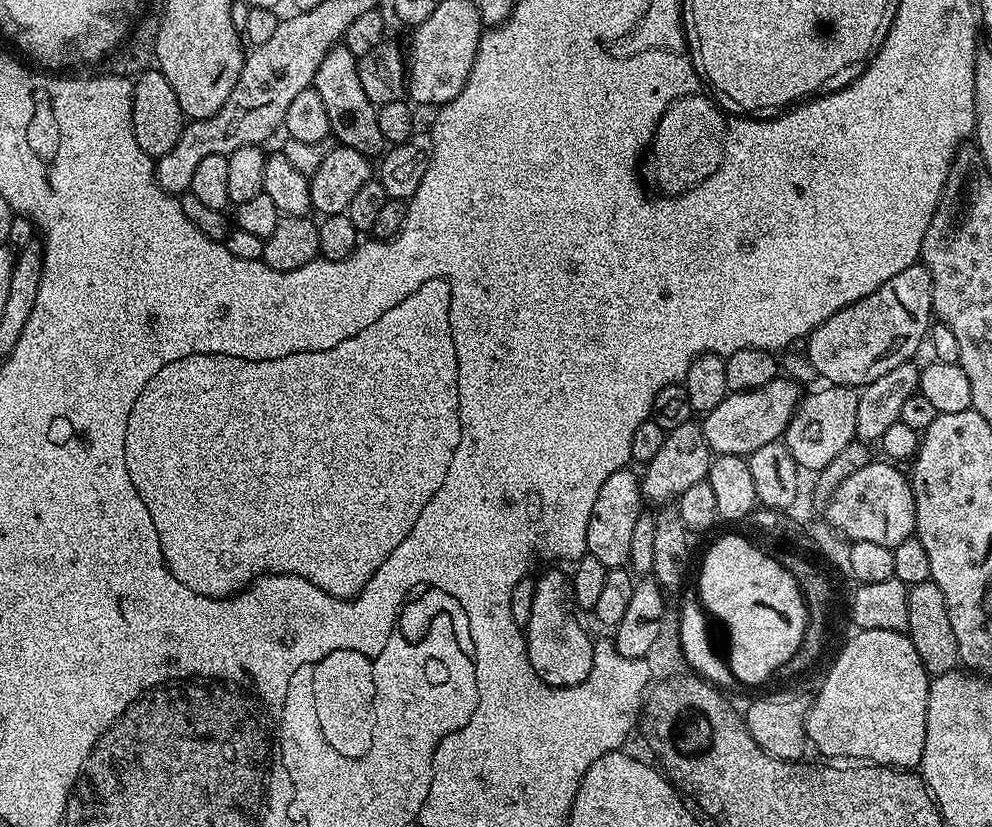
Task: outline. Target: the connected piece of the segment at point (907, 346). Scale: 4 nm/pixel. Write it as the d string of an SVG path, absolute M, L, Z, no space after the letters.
M917 262L906 266L902 274L894 274L890 282L882 282L874 294L838 310L809 332L806 355L821 381L859 390L874 378L890 374L894 366L909 363L920 343L925 343L933 320L930 274L924 264Z

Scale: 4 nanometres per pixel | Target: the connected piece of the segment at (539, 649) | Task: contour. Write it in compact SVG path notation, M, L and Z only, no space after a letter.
M552 570L541 571L544 573L535 577L536 589L530 602L530 618L526 625L528 657L530 666L534 666L534 674L538 674L542 682L552 688L569 688L590 674L594 641L576 621L577 613L570 607L570 588L565 573L563 576L560 572L548 571Z

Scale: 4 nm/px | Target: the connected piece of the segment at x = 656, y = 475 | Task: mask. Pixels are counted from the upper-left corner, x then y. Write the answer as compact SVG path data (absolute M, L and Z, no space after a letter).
M695 419L686 421L682 426L674 426L664 434L664 441L658 454L643 469L640 476L640 495L655 506L668 506L680 499L680 495L690 486L707 480L714 453L708 447L703 427Z

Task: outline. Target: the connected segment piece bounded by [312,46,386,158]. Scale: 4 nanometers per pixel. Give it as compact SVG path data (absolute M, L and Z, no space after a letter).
M345 46L331 48L322 66L318 66L318 74L314 74L312 87L321 96L322 102L326 102L330 133L334 140L336 136L337 145L358 150L358 154L369 158L379 157L385 151L386 143L378 126L377 105L372 104L370 98L366 98L366 90L362 90L358 57Z

